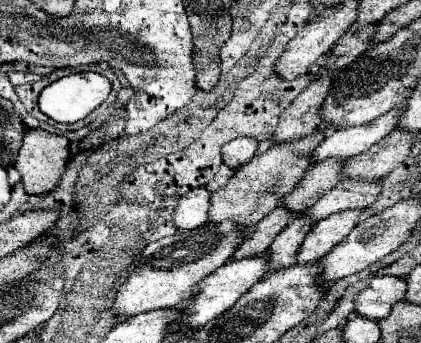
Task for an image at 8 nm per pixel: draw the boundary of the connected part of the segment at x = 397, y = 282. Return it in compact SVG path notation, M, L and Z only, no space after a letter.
M373 277L371 287L361 291L355 301L355 311L369 319L385 319L397 301L405 299L403 277Z

